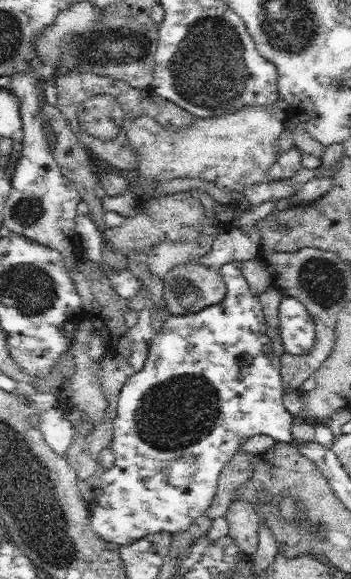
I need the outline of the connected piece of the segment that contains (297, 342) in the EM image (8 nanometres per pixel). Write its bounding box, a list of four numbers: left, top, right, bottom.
[279,295,315,355]

